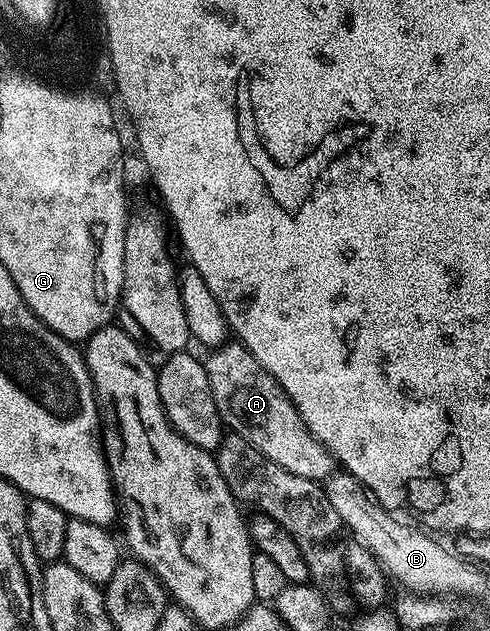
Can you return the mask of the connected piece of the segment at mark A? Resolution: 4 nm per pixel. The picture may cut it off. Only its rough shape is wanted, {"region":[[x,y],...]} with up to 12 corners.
{"region":[[243,343],[205,356],[223,428],[296,477],[336,470]]}

